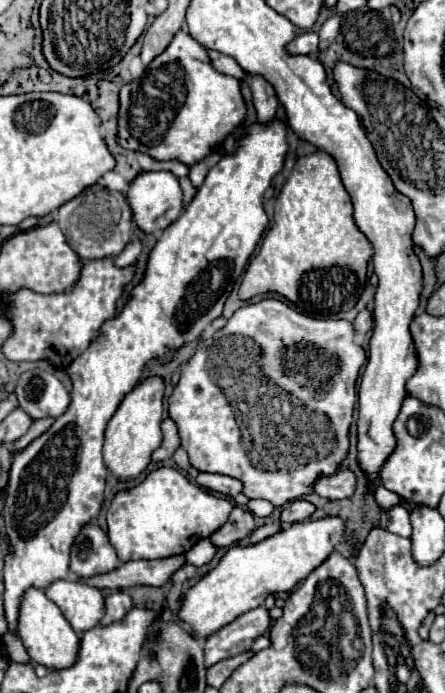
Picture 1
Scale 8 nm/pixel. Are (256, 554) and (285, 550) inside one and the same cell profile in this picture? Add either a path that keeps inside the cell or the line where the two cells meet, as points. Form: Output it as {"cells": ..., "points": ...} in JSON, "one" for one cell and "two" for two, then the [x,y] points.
{"cells":"one","points":[[270,557]]}

